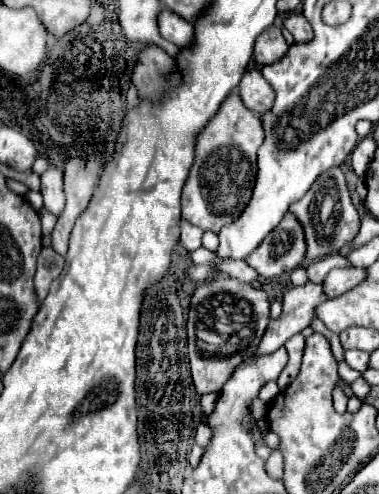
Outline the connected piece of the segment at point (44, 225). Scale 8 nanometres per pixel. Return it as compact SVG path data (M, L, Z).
M43 208L39 212L39 216L43 235L51 234L57 222L57 218Z

